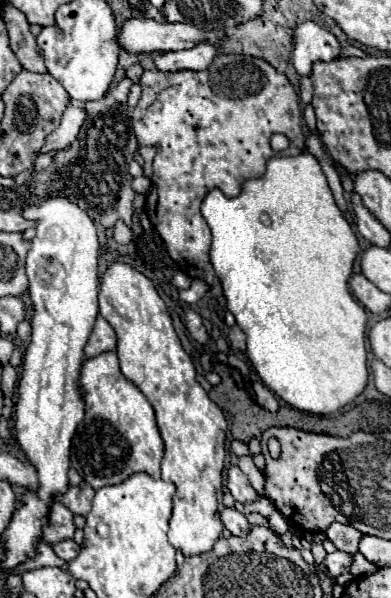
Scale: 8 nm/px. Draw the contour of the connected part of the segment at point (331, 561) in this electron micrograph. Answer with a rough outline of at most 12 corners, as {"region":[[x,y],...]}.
{"region":[[338,552],[326,556],[328,576],[350,572],[354,556]]}

